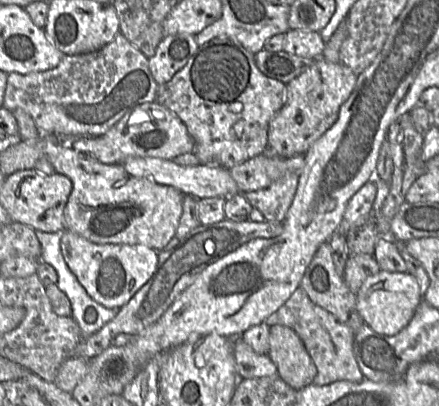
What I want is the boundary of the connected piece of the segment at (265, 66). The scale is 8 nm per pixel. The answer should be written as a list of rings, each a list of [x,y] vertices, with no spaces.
[[[261,50],[255,53],[259,70],[267,77],[285,84],[306,71],[316,58],[300,57],[286,51]]]

